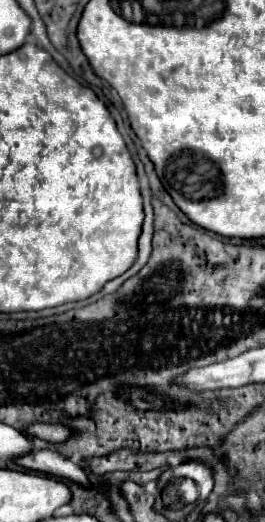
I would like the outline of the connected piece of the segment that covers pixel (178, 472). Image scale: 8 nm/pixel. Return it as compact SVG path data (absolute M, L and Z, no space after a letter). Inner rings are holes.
M186 462L186 464L180 464L176 468L166 470L158 479L158 492L171 478L192 478L200 488L200 502L204 502L208 498L208 494L212 492L212 486L214 486L212 470L204 464L198 464L198 462Z

